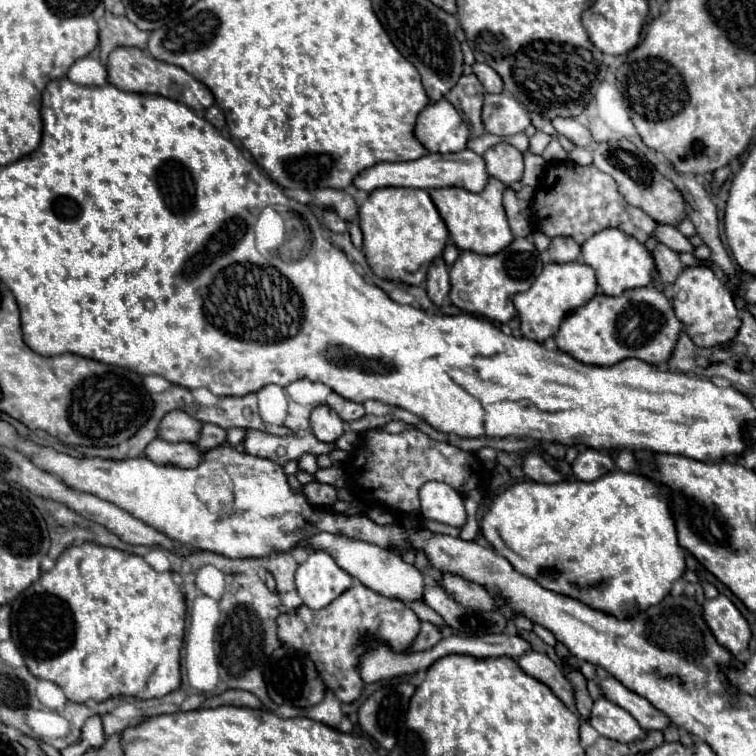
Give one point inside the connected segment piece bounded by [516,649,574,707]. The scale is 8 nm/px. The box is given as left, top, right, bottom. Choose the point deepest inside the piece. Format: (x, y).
(538, 665)

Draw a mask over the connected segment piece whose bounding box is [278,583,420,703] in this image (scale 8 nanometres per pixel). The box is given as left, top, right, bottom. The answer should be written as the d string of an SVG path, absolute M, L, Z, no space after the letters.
M354 583L354 587L344 591L328 607L314 611L302 605L296 613L284 613L278 617L278 637L286 645L308 653L308 657L316 663L318 673L326 681L326 687L334 689L336 699L342 703L356 701L364 687L358 675L358 659L362 655L362 647L358 645L360 635L376 635L378 639L388 641L392 649L402 651L416 639L418 631L420 619L406 603L374 593L362 583Z

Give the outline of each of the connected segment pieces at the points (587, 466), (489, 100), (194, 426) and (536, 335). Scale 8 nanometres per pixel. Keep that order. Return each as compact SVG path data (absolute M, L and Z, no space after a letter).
M586 449L572 463L572 471L580 481L594 481L604 473L614 471L614 461L606 451Z
M486 93L482 121L488 133L502 137L522 133L530 125L528 111L510 93L500 93L500 95Z
M170 411L162 423L160 423L160 439L164 441L196 441L198 439L198 431L202 429L202 421L194 419L192 415L184 413L184 411Z
M548 263L544 265L544 271L538 275L538 279L532 283L528 291L514 297L514 305L520 313L520 331L524 337L542 343L544 339L552 337L560 321L566 317L568 311L574 311L576 307L588 303L596 295L596 277L594 269L586 263Z

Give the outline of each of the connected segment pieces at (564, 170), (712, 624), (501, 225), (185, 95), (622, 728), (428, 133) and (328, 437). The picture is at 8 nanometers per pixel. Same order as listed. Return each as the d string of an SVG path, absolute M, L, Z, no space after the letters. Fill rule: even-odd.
M580 165L550 167L546 171L542 185L536 189L532 203L536 209L536 217L538 217L538 229L542 233L546 233L548 237L558 237L558 235L572 237L580 245L586 239L590 239L594 233L608 229L608 227L616 227L628 235L634 235L640 243L644 243L650 235L654 235L654 229L656 229L656 221L648 217L642 209L626 203L626 199L618 193L618 185L614 183L614 179L598 171L594 165L590 167L580 167ZM542 189L546 193L544 205L550 205L550 207L540 207L538 195L542 195L540 193ZM540 209L544 211L550 209L550 211L546 211L544 215Z
M726 595L706 599L706 603L702 605L702 615L712 635L732 655L740 655L742 651L748 649L750 643L748 621L742 617L742 613Z
M490 179L486 189L480 193L470 193L466 189L460 187L444 187L444 189L432 189L430 197L440 213L440 217L444 219L450 237L454 241L454 245L462 251L474 251L480 255L496 255L498 251L506 249L514 235L508 227L508 219L502 207L502 193L504 193L506 185L500 183L498 179Z
M116 47L110 55L108 55L108 83L112 83L114 87L122 89L122 91L134 91L134 93L152 93L152 95L162 95L168 97L172 101L184 103L186 107L190 107L196 113L206 111L208 107L214 105L214 97L210 93L210 89L196 81L190 73L186 73L182 67L176 65L168 65L162 63L158 59L154 59L148 51L138 49L138 47Z
M598 699L592 705L592 713L588 717L588 723L604 737L632 743L644 737L644 729L638 725L638 721L616 703L610 703L608 699Z
M442 97L418 115L416 137L430 153L454 153L466 149L470 133L454 105Z
M320 405L312 411L310 425L312 425L312 433L324 443L334 443L344 433L344 421L328 405Z

